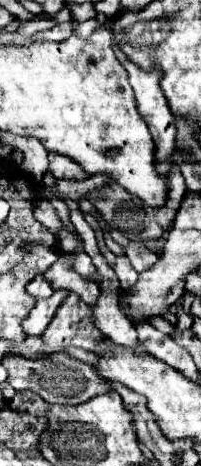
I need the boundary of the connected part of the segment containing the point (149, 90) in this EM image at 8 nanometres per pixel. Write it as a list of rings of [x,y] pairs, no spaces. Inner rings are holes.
[[[113,43],[117,59],[123,63],[123,67],[129,73],[129,83],[135,91],[137,99],[137,109],[141,117],[147,121],[147,127],[153,135],[155,143],[155,159],[157,161],[167,161],[173,157],[173,151],[177,149],[175,145],[175,119],[169,111],[167,99],[159,87],[161,75],[157,71],[143,71],[131,61],[125,59],[125,55],[119,51],[119,47]]]

